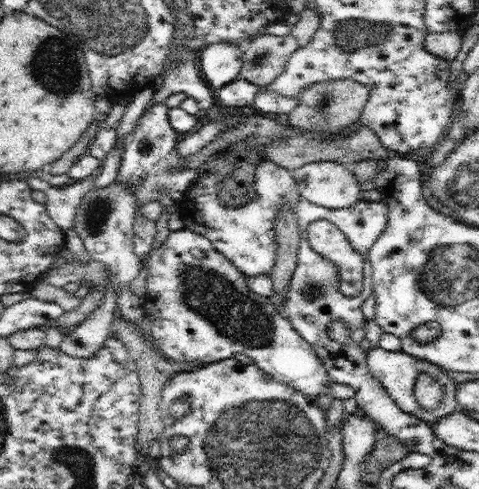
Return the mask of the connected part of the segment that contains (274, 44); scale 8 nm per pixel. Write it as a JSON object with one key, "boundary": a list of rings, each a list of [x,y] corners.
{"boundary":[[[291,34],[258,35],[244,46],[240,78],[248,80],[259,88],[264,88],[284,72],[288,59],[299,47],[298,40]]]}

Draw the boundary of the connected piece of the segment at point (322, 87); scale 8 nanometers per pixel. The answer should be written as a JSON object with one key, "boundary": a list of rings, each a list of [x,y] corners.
{"boundary":[[[352,78],[316,82],[316,84],[304,88],[296,97],[298,106],[288,114],[290,131],[312,132],[313,134],[339,132],[340,129],[359,120],[359,116],[369,100],[369,92],[368,86],[364,86]]]}

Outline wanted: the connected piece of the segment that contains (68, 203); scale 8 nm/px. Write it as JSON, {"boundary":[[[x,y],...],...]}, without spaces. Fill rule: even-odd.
{"boundary":[[[101,163],[93,174],[84,180],[75,180],[72,185],[61,187],[50,187],[44,192],[46,194],[45,207],[47,208],[48,216],[54,220],[54,224],[67,231],[72,229],[74,225],[74,217],[76,217],[76,206],[88,192],[88,189],[94,187],[94,180],[102,171],[103,164]]]}

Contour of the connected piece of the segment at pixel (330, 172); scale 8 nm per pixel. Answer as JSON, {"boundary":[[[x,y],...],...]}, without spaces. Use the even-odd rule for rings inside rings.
{"boundary":[[[331,161],[310,162],[293,169],[292,174],[299,198],[312,204],[343,209],[360,199],[362,190],[352,166]]]}

